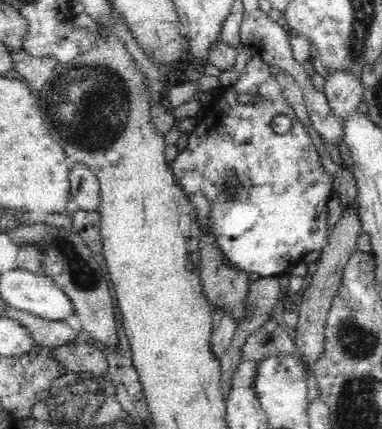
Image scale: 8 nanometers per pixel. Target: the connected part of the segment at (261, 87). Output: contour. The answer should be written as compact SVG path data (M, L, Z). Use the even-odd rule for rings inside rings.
M254 55L250 58L250 61L244 66L238 82L234 88L230 88L220 100L216 100L212 104L212 108L208 105L208 112L204 112L204 120L196 126L196 130L192 134L188 133L188 146L180 151L180 154L176 154L176 157L171 161L170 168L172 168L173 175L178 180L178 185L182 186L182 189L186 190L186 196L190 198L190 202L193 202L194 209L198 210L198 225L200 231L211 230L214 236L216 236L218 249L222 250L222 254L225 254L226 261L230 262L230 265L234 266L234 269L241 270L246 274L260 274L261 277L279 277L280 274L289 272L294 266L298 265L300 260L303 260L306 254L310 253L310 250L323 250L328 244L329 235L329 218L326 217L326 210L328 210L328 198L332 194L332 176L324 172L322 164L320 164L321 157L318 154L318 150L312 143L312 138L308 136L308 131L302 128L300 122L292 124L292 127L285 134L277 134L272 129L272 120L279 114L284 116L285 114L295 114L292 106L286 101L286 98L282 95L282 88L276 80L276 75L272 74L268 69L269 65L260 55ZM246 93L259 98L252 104L243 104L236 102L236 94ZM230 175L237 175L238 181L242 184L241 192L234 198L228 199L224 197L224 186L226 186L226 180Z

